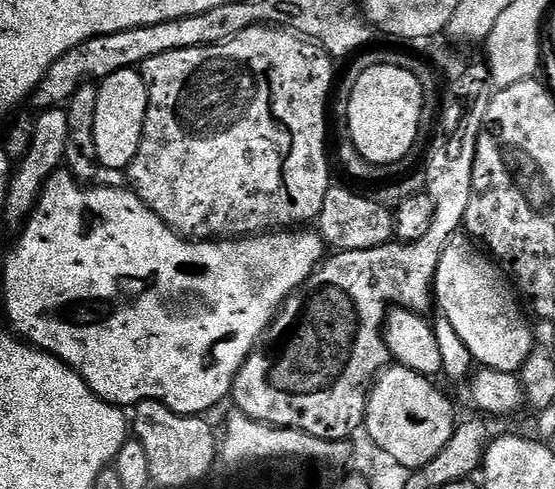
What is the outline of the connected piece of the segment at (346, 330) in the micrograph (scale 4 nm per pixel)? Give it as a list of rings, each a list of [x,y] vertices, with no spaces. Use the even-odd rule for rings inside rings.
[[[470,108],[462,111],[463,119],[455,126],[455,131],[448,138],[443,138],[435,147],[432,145],[426,151],[427,170],[425,169],[425,193],[435,201],[435,211],[433,212],[433,224],[429,228],[429,232],[425,232],[425,236],[421,236],[421,240],[413,240],[412,242],[401,242],[392,240],[386,242],[383,246],[377,248],[365,248],[364,250],[341,250],[332,253],[316,269],[314,274],[310,276],[295,289],[295,293],[289,295],[279,308],[279,313],[267,326],[267,330],[255,347],[249,352],[249,356],[245,360],[245,364],[237,372],[235,382],[231,386],[230,397],[235,398],[233,403],[234,409],[239,410],[245,416],[249,416],[258,422],[268,422],[271,426],[286,426],[293,430],[300,430],[309,436],[317,436],[324,438],[330,442],[341,442],[350,439],[350,434],[360,433],[361,427],[364,425],[367,416],[367,395],[375,381],[379,377],[381,371],[388,365],[389,355],[387,353],[387,339],[385,337],[385,323],[389,313],[389,305],[387,302],[392,302],[390,305],[395,308],[405,310],[413,310],[416,314],[426,315],[427,309],[432,309],[433,306],[433,283],[435,281],[435,273],[437,272],[437,264],[441,260],[441,252],[443,246],[451,239],[451,235],[456,233],[463,226],[463,217],[469,208],[469,196],[473,192],[473,164],[477,156],[477,140],[479,133],[483,127],[483,110],[472,110]],[[295,305],[299,305],[299,323],[295,326]],[[295,326],[295,331],[292,334],[287,334],[283,338],[283,330],[291,330]]]

